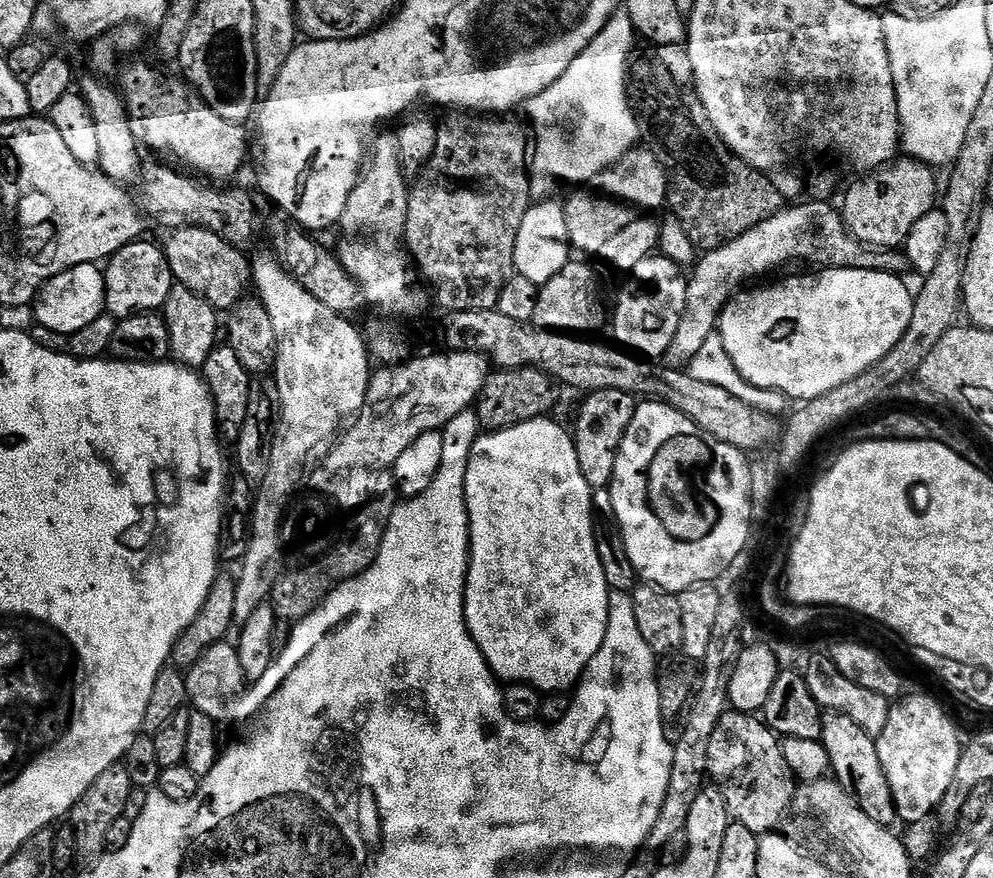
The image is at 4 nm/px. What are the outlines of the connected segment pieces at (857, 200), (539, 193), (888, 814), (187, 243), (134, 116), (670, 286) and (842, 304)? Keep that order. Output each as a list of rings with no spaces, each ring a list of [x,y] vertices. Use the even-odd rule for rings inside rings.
[[[900,158],[895,162],[863,177],[861,184],[856,184],[844,196],[844,208],[842,215],[844,225],[851,232],[855,240],[860,240],[869,248],[877,250],[896,250],[907,240],[914,222],[922,218],[926,213],[933,211],[938,204],[938,192],[936,196],[936,176],[931,167],[921,164],[919,160]]]
[[[617,12],[606,22],[598,38],[570,62],[570,70],[554,86],[527,101],[528,116],[536,131],[536,144],[534,140],[530,152],[533,197],[551,197],[548,195],[555,190],[556,180],[576,184],[572,186],[587,185],[595,181],[599,172],[613,168],[637,147],[640,127],[628,103],[626,87],[630,53],[637,40],[636,28],[627,12]]]
[[[836,715],[838,716],[828,716],[822,720],[822,743],[831,760],[831,767],[837,772],[835,775],[840,777],[848,772],[857,792],[855,795],[861,796],[859,799],[866,815],[883,828],[895,829],[895,824],[898,824],[896,799],[893,798],[886,774],[879,765],[875,739],[868,735],[851,715]]]
[[[185,227],[177,228],[171,233],[168,244],[163,245],[164,258],[168,271],[177,285],[201,296],[211,308],[231,310],[240,303],[245,295],[246,280],[240,277],[240,267],[244,264],[244,256],[239,247],[223,239],[209,228]]]
[[[136,64],[125,72],[120,92],[131,122],[131,133],[141,147],[170,154],[188,167],[214,180],[228,180],[239,172],[246,156],[246,134],[242,130],[243,127],[218,118],[203,102],[191,102],[191,89],[183,81],[178,80],[175,86],[165,84],[152,67]]]
[[[653,254],[647,260],[638,262],[630,270],[624,289],[616,296],[616,309],[610,312],[612,336],[621,349],[640,358],[663,357],[668,351],[674,334],[678,334],[680,319],[686,306],[688,281],[681,265],[675,264],[663,254]]]
[[[825,268],[815,274],[817,276],[792,276],[765,288],[741,290],[720,311],[719,343],[733,360],[738,374],[751,387],[780,393],[789,401],[813,400],[856,376],[863,376],[891,354],[906,334],[912,317],[914,292],[900,281],[897,273]]]

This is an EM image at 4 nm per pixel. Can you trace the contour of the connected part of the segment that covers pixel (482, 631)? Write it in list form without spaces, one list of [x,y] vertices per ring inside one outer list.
[[[549,418],[531,420],[504,428],[499,432],[484,434],[472,447],[472,457],[466,470],[464,501],[468,511],[468,579],[464,582],[464,622],[468,626],[468,636],[487,671],[497,681],[508,684],[529,684],[541,694],[564,692],[575,689],[580,683],[588,663],[598,654],[608,629],[608,610],[610,607],[610,588],[604,578],[604,564],[600,561],[600,552],[596,549],[596,532],[592,529],[593,491],[582,478],[578,466],[575,439],[566,429],[555,424]]]

